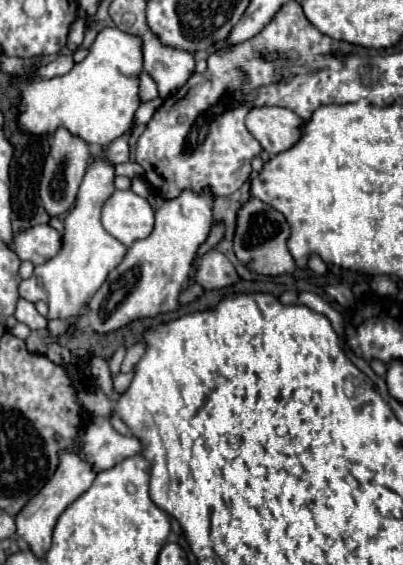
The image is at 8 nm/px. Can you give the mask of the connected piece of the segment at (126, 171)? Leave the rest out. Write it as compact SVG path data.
M126 162L126 164L118 164L116 166L116 176L128 176L128 178L134 178L134 176L142 176L142 168L134 162Z

